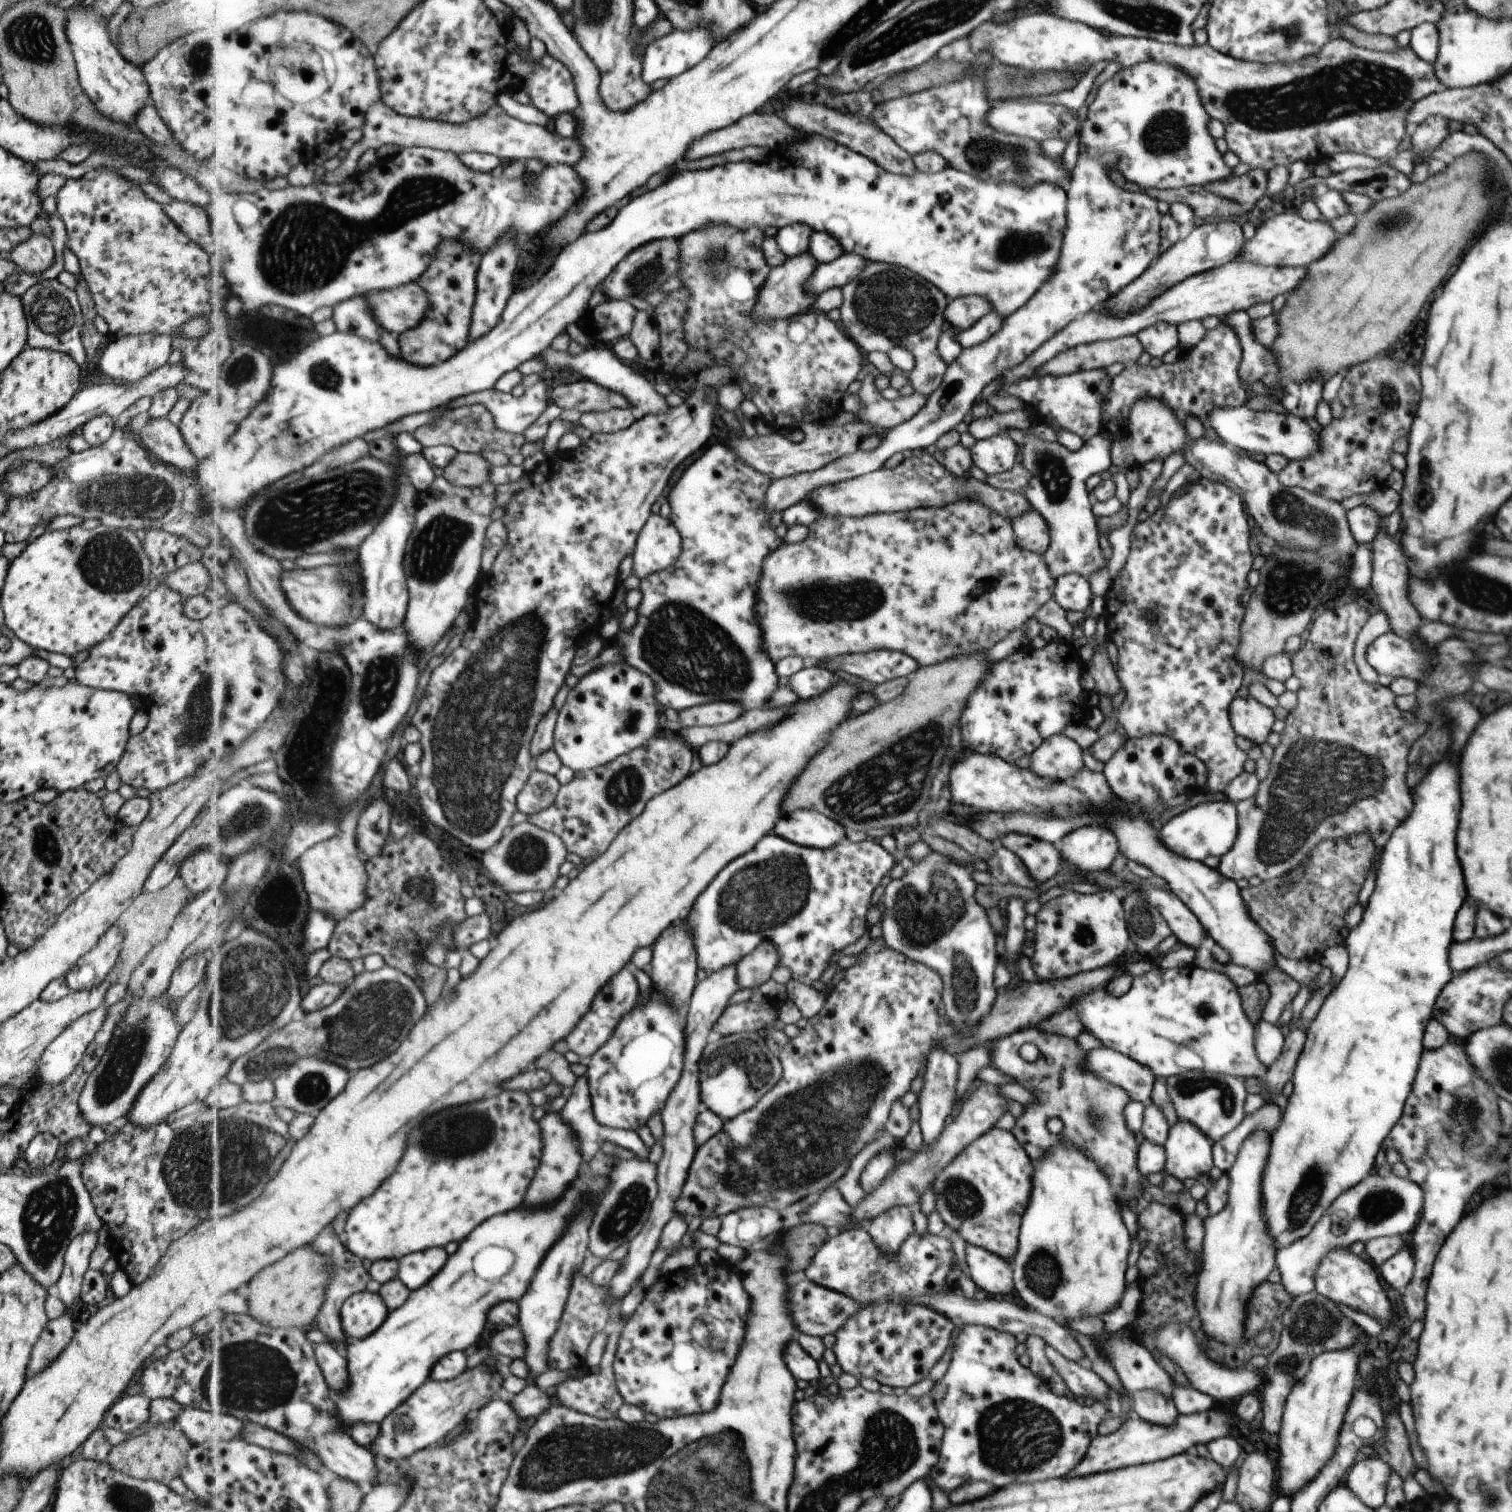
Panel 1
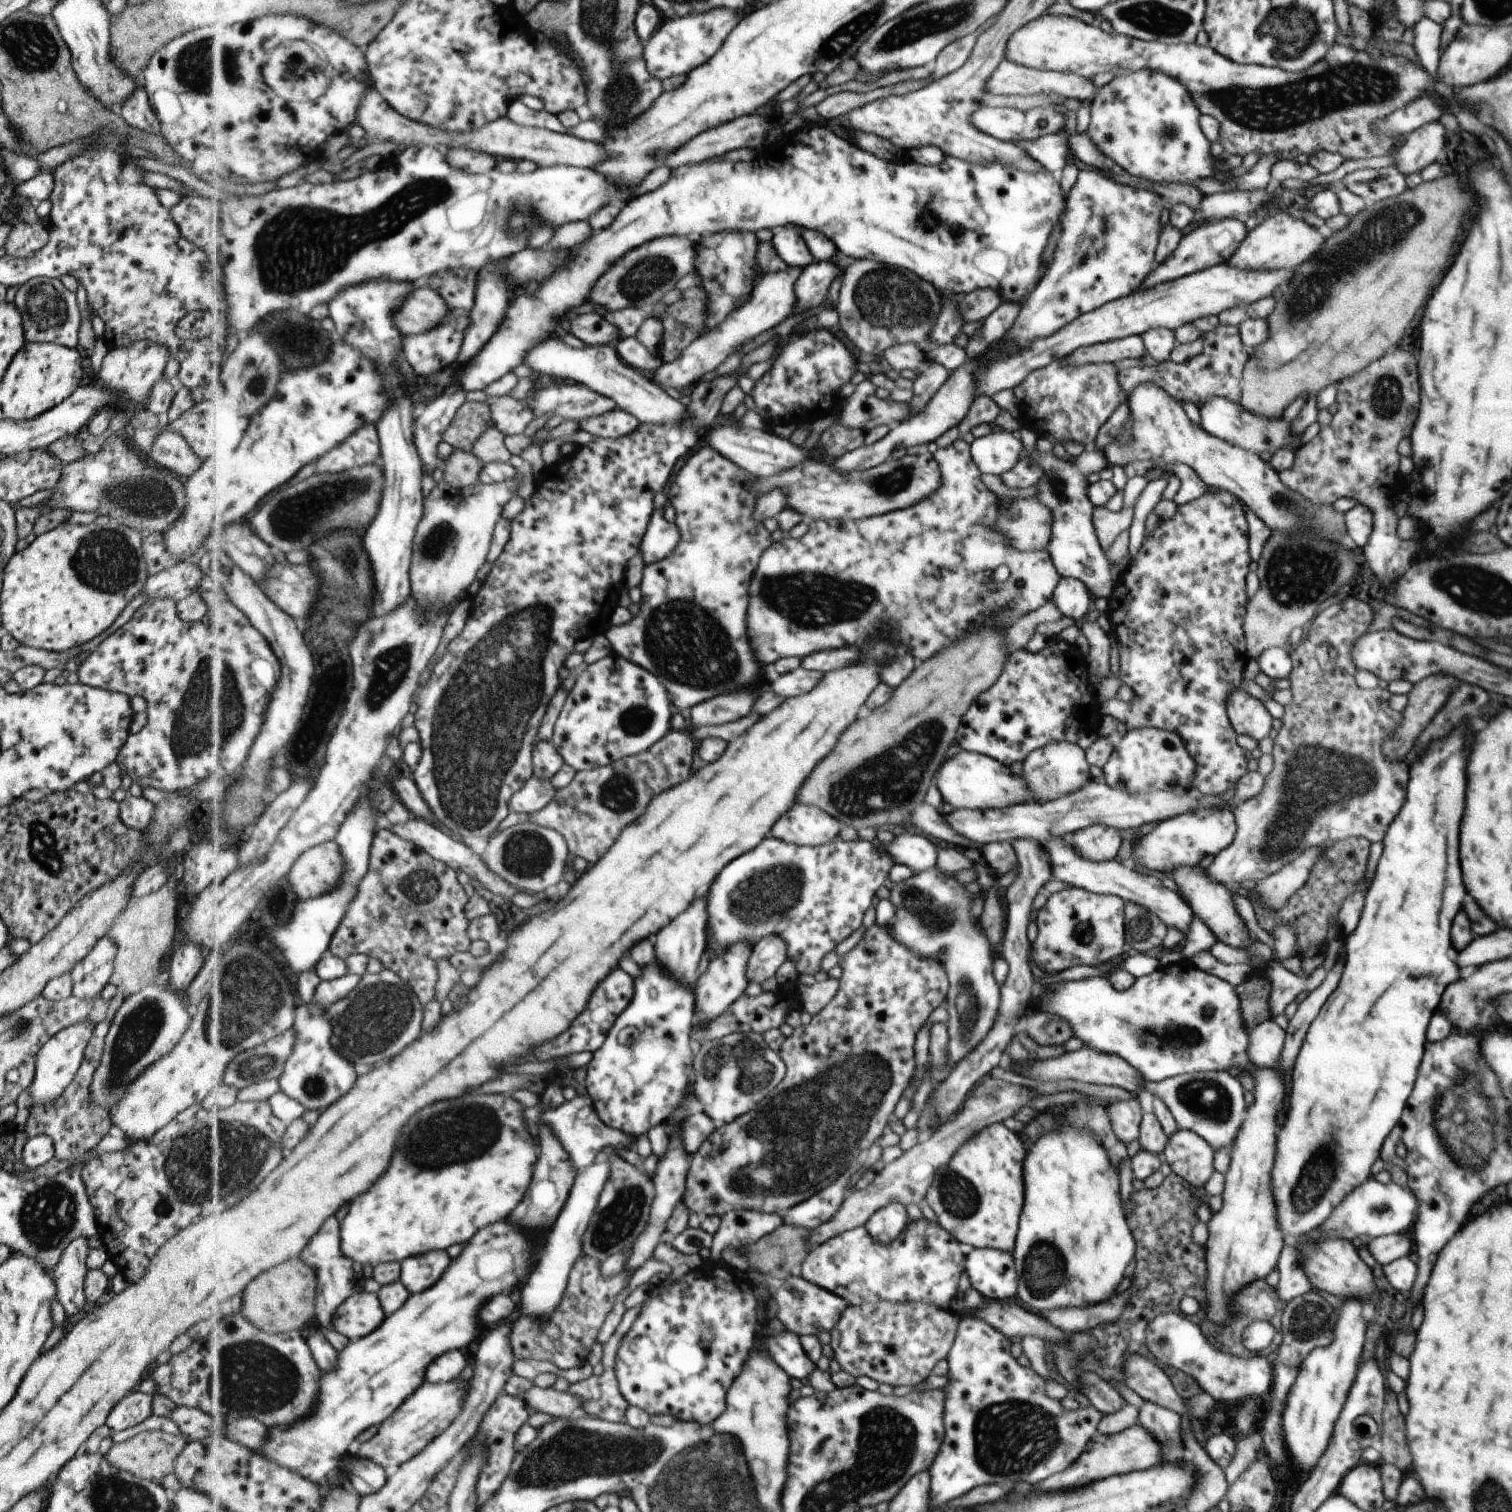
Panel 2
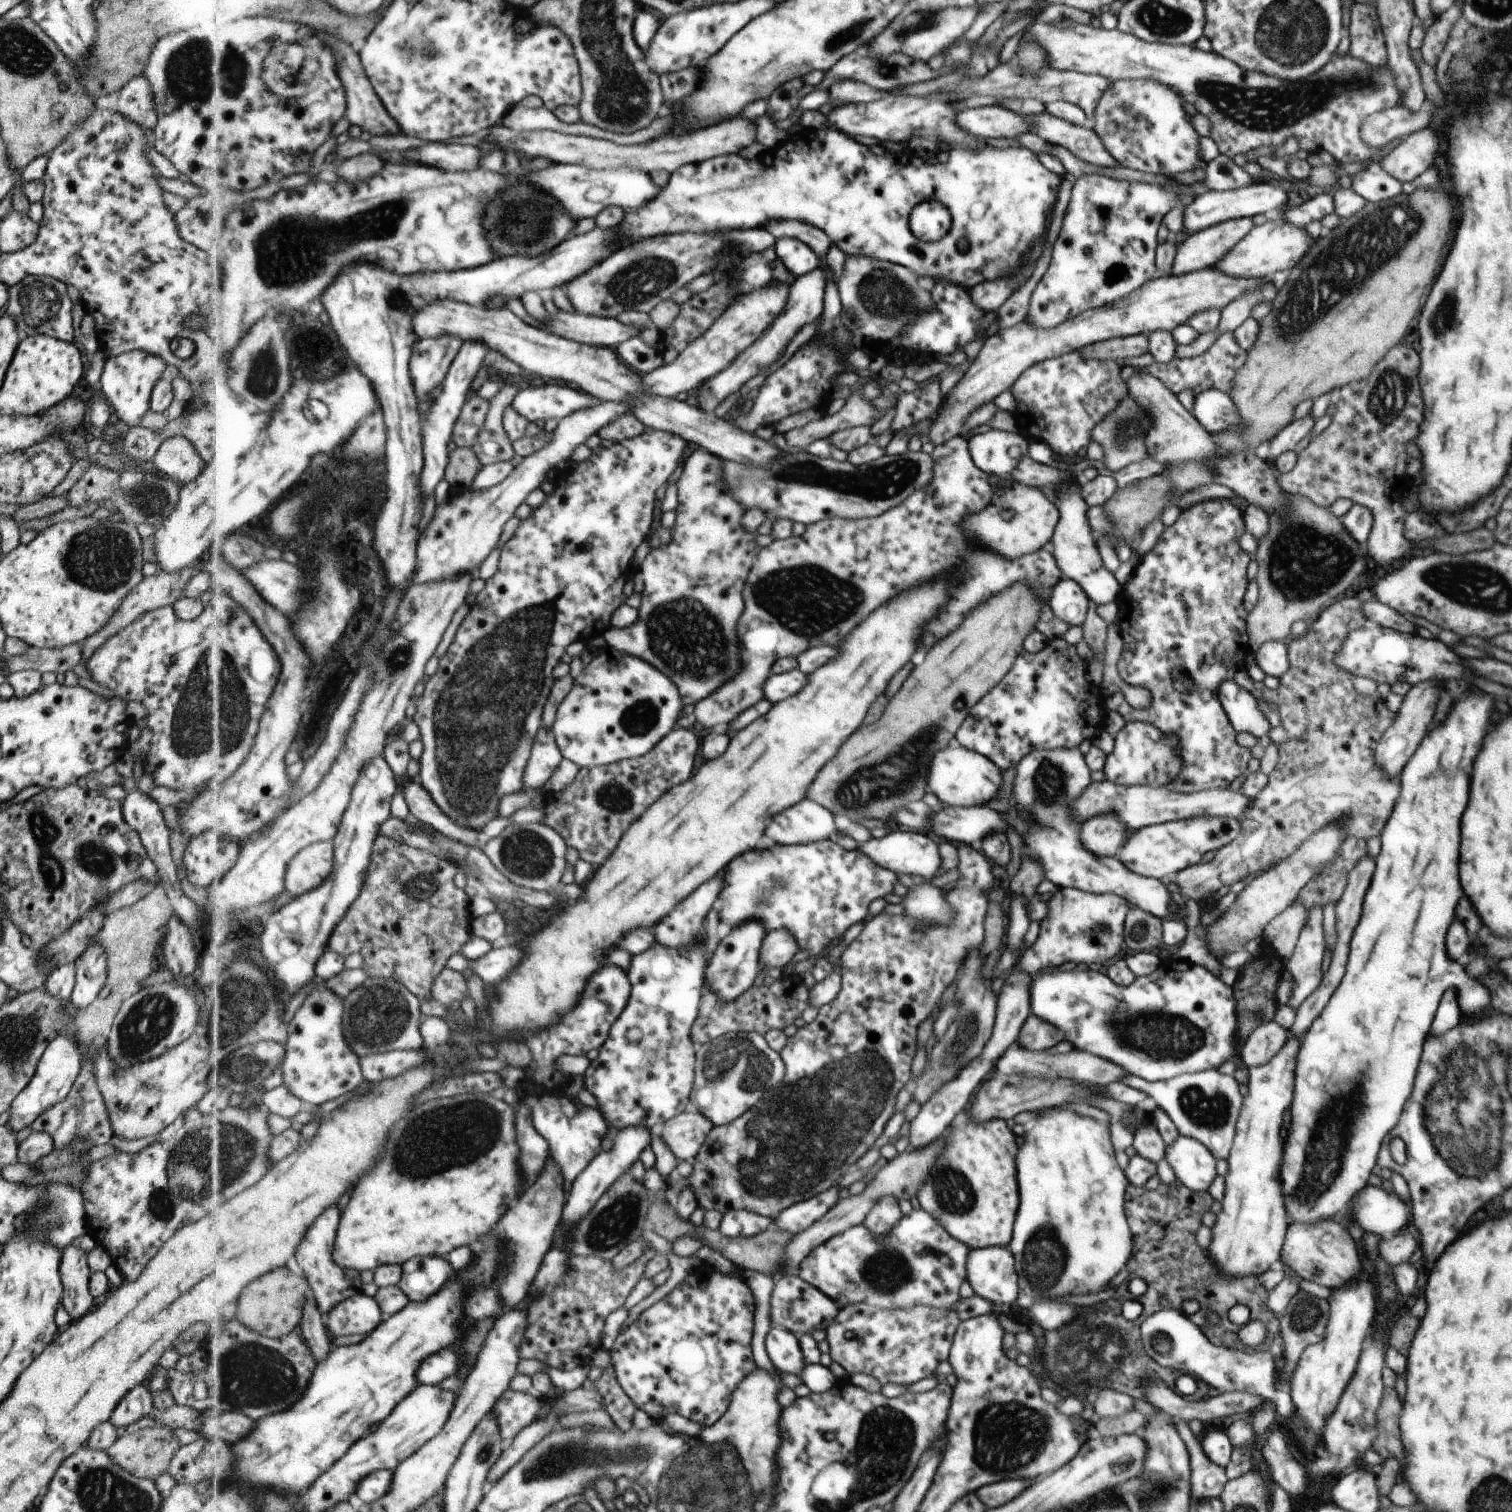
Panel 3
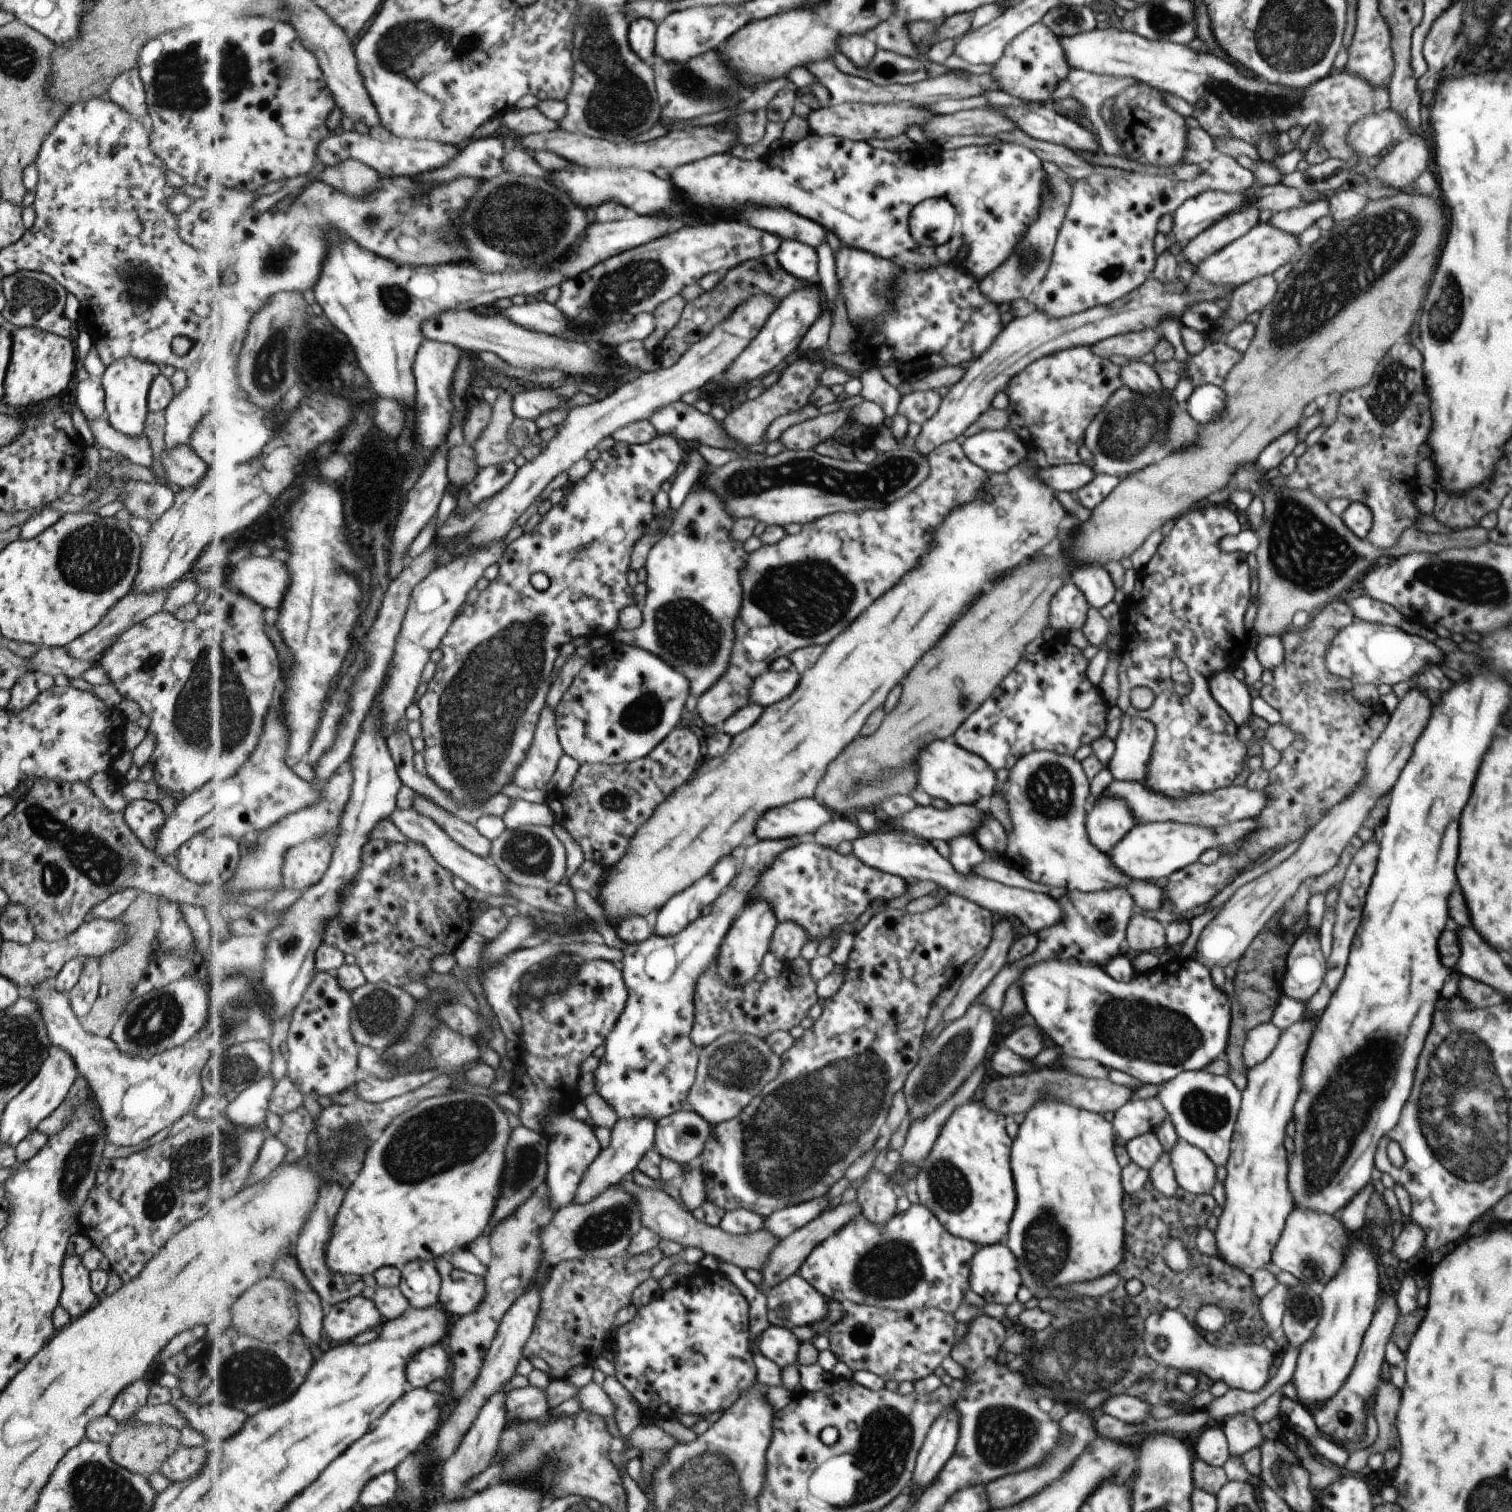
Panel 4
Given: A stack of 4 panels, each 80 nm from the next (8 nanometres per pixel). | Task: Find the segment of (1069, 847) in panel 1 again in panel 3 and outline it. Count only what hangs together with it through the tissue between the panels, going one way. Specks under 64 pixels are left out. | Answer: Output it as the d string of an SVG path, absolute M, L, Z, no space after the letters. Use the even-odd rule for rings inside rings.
M1099 815L1082 822L1079 828L1083 846L1098 857L1115 857L1127 828L1113 815Z

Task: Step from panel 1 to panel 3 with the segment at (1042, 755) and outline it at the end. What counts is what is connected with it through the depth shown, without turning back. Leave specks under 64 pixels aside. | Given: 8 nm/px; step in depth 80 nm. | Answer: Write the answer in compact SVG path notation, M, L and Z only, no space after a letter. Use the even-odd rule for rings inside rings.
M1077 747L1031 751L1022 757L1015 772L1011 802L1031 812L1031 818L1035 818L1031 832L1025 836L1022 852L1025 852L1024 855L1029 854L1030 859L1037 860L1036 863L1043 868L1045 879L1058 888L1073 887L1088 893L1111 893L1123 897L1133 907L1143 909L1143 912L1151 913L1164 921L1174 918L1175 913L1169 911L1169 903L1178 902L1178 911L1182 904L1167 892L1159 879L1135 874L1115 857L1095 856L1083 846L1079 832L1081 824L1068 804L1074 803L1085 792L1092 778L1089 778L1084 755Z

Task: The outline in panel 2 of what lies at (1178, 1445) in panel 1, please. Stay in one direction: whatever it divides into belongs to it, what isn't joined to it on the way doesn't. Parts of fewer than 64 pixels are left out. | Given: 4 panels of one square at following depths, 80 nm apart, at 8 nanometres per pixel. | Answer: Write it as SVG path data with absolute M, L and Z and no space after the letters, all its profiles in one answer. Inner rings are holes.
M1133 1423L1121 1432L1111 1436L1095 1434L1082 1454L1071 1463L1065 1471L1059 1472L1059 1476L1051 1476L1051 1480L1043 1480L1043 1484L1037 1486L1037 1490L1063 1490L1063 1488L1073 1488L1081 1486L1087 1482L1093 1482L1097 1478L1107 1478L1107 1476L1121 1475L1131 1470L1145 1470L1161 1460L1161 1444L1155 1440L1155 1436L1138 1423Z

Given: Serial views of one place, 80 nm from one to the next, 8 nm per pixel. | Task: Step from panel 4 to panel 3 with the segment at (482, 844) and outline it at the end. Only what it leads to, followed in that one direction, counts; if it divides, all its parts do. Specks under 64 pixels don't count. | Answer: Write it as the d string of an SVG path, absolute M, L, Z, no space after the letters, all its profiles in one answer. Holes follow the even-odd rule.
M407 780L402 787L410 812L419 822L432 826L449 838L454 838L468 845L476 844L479 831L460 827L456 822L451 821L435 804L435 801L431 798L429 792L423 788L420 781Z

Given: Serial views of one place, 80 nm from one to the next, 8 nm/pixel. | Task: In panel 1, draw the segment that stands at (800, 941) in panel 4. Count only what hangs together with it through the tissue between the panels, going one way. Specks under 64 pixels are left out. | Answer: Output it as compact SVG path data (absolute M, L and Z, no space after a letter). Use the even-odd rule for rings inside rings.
M763 940L751 955L739 963L739 982L742 988L758 990L771 979L779 966L779 948L771 940Z

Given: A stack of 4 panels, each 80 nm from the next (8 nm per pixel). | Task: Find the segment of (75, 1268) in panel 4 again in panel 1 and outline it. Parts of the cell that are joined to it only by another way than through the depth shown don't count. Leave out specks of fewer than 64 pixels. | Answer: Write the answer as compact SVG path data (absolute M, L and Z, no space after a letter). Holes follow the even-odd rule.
M96 1232L77 1234L65 1250L54 1292L67 1309L76 1306L80 1299L83 1274L88 1270L88 1257L96 1248L96 1242Z

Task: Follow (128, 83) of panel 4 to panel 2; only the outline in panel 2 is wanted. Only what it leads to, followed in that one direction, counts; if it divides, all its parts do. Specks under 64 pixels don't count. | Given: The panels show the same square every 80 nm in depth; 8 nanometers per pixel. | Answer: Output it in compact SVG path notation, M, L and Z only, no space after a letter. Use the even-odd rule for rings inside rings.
M141 84L134 90L134 94L121 106L121 118L134 129L145 134L160 134L160 124L151 108L145 89Z

